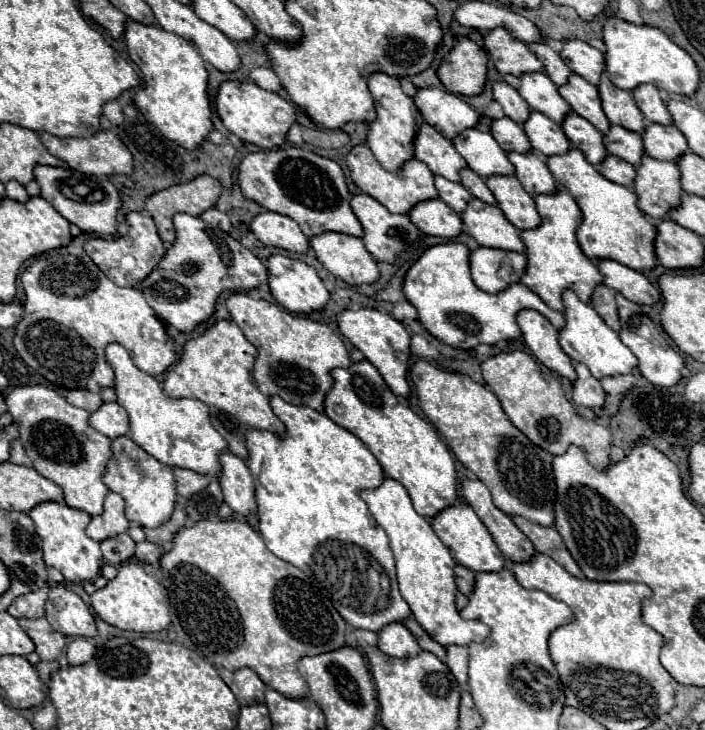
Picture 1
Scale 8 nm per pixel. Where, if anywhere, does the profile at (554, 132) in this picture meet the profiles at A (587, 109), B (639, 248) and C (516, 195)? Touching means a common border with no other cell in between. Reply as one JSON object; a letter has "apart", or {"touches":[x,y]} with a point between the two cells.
{"A":"apart","B":{"touches":[559,153]},"C":"apart"}

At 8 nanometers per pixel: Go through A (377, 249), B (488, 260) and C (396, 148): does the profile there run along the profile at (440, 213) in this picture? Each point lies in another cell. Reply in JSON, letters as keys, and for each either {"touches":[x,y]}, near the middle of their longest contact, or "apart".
{"A":{"touches":[413,223]},"B":"apart","C":"apart"}

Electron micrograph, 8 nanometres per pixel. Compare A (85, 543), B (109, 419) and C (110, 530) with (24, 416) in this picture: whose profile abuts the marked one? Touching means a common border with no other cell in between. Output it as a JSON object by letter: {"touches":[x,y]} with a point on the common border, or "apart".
{"A":{"touches":[78,508]},"B":{"touches":[96,429]},"C":{"touches":[103,505]}}

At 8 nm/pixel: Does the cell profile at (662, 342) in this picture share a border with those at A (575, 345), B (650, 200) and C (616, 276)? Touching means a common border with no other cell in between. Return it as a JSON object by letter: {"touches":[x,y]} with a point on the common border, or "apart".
{"A":{"touches":[630,351]},"B":"apart","C":{"touches":[628,299]}}

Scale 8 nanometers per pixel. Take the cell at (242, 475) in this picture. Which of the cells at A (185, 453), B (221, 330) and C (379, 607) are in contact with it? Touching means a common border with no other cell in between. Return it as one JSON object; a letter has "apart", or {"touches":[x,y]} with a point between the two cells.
{"A":{"touches":[219,461]},"B":{"touches":[236,455]},"C":{"touches":[254,486]}}

